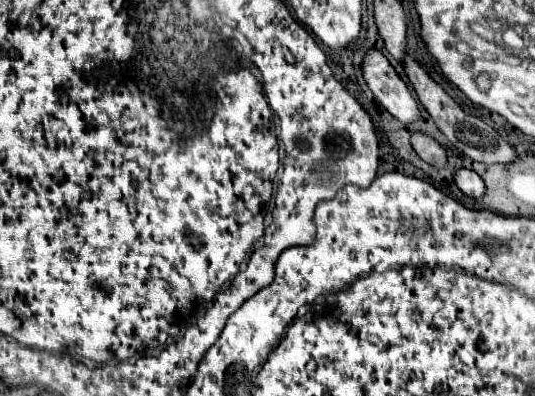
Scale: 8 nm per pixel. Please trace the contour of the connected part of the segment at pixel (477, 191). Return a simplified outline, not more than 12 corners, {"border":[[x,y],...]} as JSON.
{"border":[[468,168],[454,170],[454,184],[472,198],[486,190],[484,180]]}

